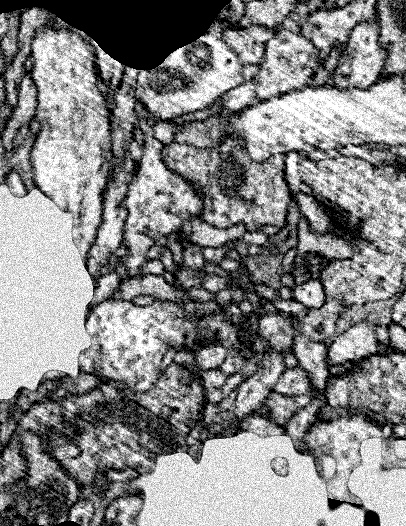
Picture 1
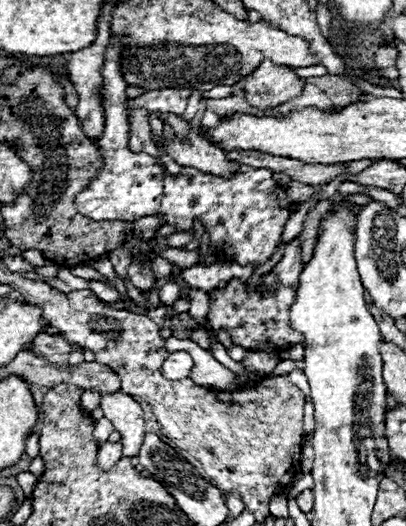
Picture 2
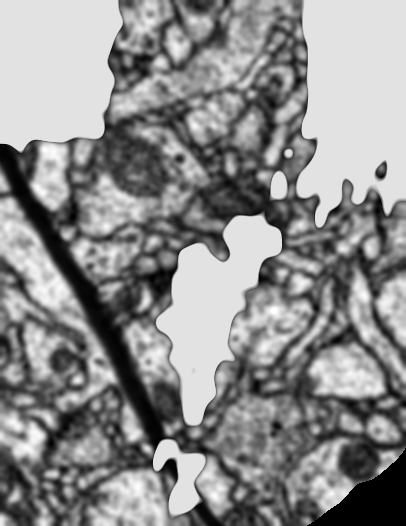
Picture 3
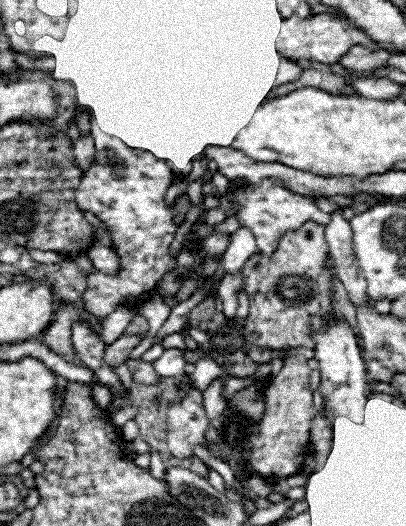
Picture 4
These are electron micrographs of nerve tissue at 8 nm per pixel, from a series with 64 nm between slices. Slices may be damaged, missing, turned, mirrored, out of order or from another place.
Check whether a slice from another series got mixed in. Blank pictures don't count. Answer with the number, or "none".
none

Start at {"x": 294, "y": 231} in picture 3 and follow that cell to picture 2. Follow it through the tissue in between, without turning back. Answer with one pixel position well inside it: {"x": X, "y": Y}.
{"x": 180, "y": 363}

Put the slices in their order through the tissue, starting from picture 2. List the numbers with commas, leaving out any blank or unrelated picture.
2, 1, 4, 3

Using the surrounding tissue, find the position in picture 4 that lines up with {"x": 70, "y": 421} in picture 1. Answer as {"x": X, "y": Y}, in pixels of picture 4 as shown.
{"x": 47, "y": 128}

